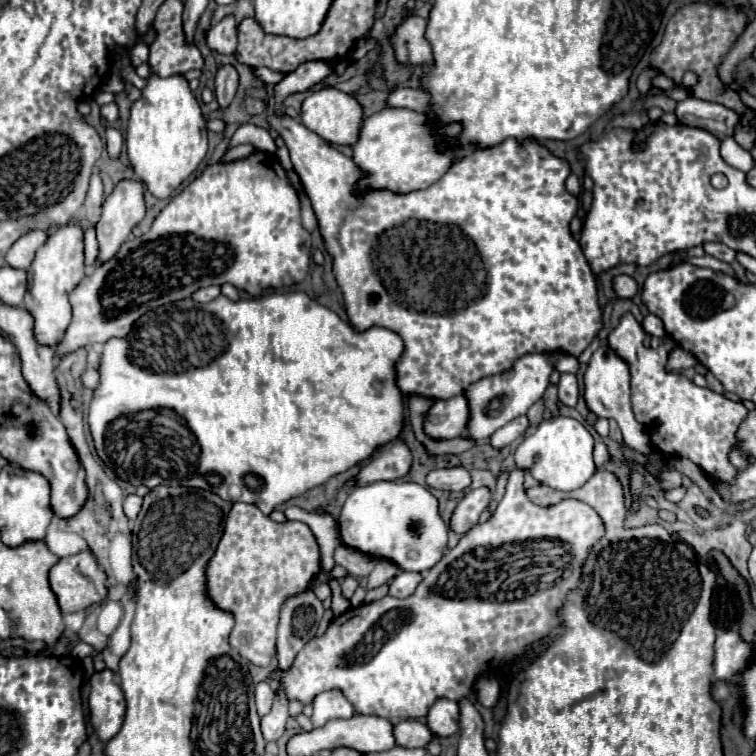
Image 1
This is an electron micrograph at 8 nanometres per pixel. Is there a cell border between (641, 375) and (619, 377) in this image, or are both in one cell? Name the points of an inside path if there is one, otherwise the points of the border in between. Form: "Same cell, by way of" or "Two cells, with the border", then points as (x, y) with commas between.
Two cells, with the border (607, 344), (612, 351), (616, 352), (616, 355), (619, 355), (628, 364), (631, 377), (632, 409), (636, 421), (649, 429), (651, 446), (654, 449)

